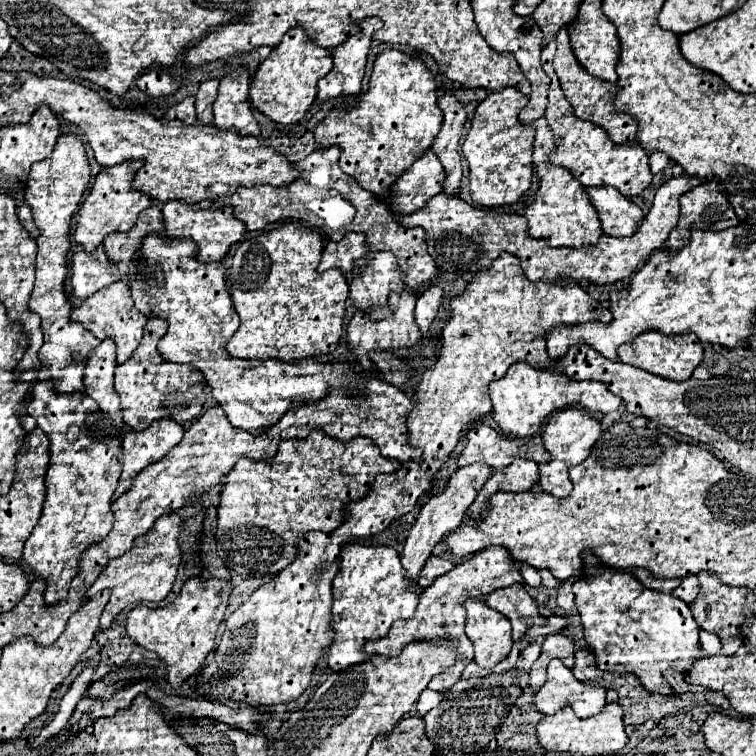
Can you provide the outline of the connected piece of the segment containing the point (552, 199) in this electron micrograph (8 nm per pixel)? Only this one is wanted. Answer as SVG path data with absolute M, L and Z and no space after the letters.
M539 118L535 124L535 150L533 150L533 164L539 176L539 190L535 194L535 200L525 208L523 216L529 220L529 234L535 238L549 238L551 246L593 246L603 236L599 214L595 206L591 204L585 186L575 182L573 174L569 170L563 170L561 166L555 166L547 160L547 154L553 150L553 134L547 126L545 118Z

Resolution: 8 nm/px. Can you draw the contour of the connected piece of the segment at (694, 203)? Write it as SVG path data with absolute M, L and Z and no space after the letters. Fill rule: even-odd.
M715 180L701 182L699 186L695 186L687 194L683 194L679 202L681 202L681 216L679 216L679 222L671 230L671 234L667 238L667 244L665 244L665 248L671 250L671 252L677 252L683 246L687 246L689 236L691 236L693 230L713 230L713 232L719 232L719 230L725 230L725 228L731 228L731 226L739 224L739 218L737 218L733 206L721 194L721 190L717 188L717 182Z

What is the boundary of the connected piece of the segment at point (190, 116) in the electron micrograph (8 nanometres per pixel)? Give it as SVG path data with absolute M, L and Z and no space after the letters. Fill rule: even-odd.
M189 96L189 98L181 100L179 104L171 106L171 108L165 112L163 118L165 118L165 120L175 120L175 118L179 118L179 120L183 120L185 124L195 124L195 98Z

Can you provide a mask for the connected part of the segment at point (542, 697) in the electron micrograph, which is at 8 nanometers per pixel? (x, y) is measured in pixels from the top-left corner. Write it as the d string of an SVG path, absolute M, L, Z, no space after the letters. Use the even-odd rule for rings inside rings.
M553 658L547 668L547 682L535 694L535 708L541 714L555 714L569 704L579 718L589 718L603 710L605 694L605 688L577 680L571 668L559 658Z

